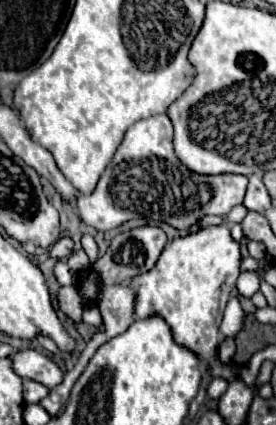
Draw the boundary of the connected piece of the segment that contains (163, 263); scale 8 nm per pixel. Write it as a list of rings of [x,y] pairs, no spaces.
[[[226,222],[218,226],[202,226],[198,232],[178,236],[162,250],[156,266],[134,280],[138,318],[148,318],[158,312],[172,328],[178,344],[194,350],[204,364],[212,364],[214,376],[232,380],[230,366],[214,360],[214,348],[220,336],[220,324],[226,304],[240,276],[240,244],[230,236]]]

